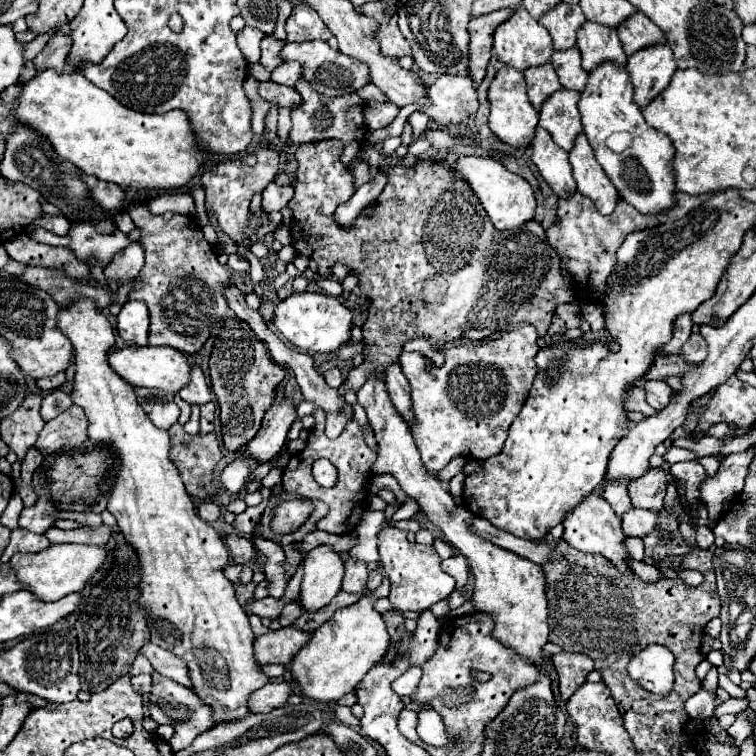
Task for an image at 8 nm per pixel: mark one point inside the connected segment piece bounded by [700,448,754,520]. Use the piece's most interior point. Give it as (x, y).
(728, 482)

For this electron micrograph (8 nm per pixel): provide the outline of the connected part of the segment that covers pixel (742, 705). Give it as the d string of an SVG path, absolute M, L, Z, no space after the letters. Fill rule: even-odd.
M730 698L730 700L722 702L722 704L716 708L714 716L718 718L718 716L722 716L722 714L740 714L740 712L744 712L746 708L748 708L748 698Z

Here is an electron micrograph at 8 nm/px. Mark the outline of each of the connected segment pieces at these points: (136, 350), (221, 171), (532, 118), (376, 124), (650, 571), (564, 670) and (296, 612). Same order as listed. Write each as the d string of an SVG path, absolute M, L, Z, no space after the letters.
M126 346L122 350L116 350L108 356L108 362L112 370L116 370L118 376L122 376L132 386L144 386L144 388L160 388L166 392L180 392L190 382L190 364L186 356L176 348L154 348L154 346Z
M258 148L256 158L258 162L254 166L244 166L240 160L220 162L218 166L204 172L200 178L206 190L206 210L218 216L218 224L234 242L248 240L246 228L250 220L250 208L248 208L250 200L256 192L262 192L276 178L276 172L278 172L278 154L274 150Z
M504 66L498 70L496 78L492 80L492 86L488 90L488 100L490 100L490 130L508 146L520 148L520 146L530 146L532 138L538 128L538 112L534 106L530 106L530 100L526 96L526 82L524 74L520 70L514 70L510 66Z
M372 102L366 106L364 110L364 124L369 131L378 130L378 128L386 128L394 116L398 114L398 106L394 106L392 102L388 104L378 104L378 102Z
M630 560L630 568L632 568L632 572L638 576L638 578L642 578L644 582L656 582L656 578L660 578L660 572L654 568L654 566L650 566L650 564L644 564L644 562L636 562L636 560Z
M560 652L552 656L552 662L560 678L560 694L564 702L586 682L586 676L594 670L594 662L586 654Z
M290 602L290 604L286 604L284 610L282 610L282 614L280 614L280 626L282 626L282 628L284 628L284 626L292 626L294 620L296 620L300 614L302 614L300 602Z

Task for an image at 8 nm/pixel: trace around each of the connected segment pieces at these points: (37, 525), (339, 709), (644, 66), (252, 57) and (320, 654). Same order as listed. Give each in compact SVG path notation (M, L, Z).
M48 496L38 498L38 502L30 508L24 508L20 514L20 528L26 528L34 534L44 534L48 528L54 526L56 522L56 512L58 508Z
M336 706L336 718L338 718L338 722L342 722L342 724L348 724L348 726L352 726L352 728L358 728L358 718L350 712L350 708L346 708L346 706Z
M656 44L628 56L626 70L634 86L634 102L646 108L668 86L676 62L668 44Z
M244 26L242 30L238 30L238 34L236 34L238 48L242 50L248 64L256 64L260 60L260 40L262 40L262 36L264 34L260 30L254 30L250 26Z
M384 578L382 584L374 590L374 594L362 598L352 606L336 610L334 616L312 634L310 642L300 650L300 654L294 656L290 670L304 696L314 698L318 702L338 700L340 696L354 692L366 672L380 662L380 658L390 646L390 634L386 630L382 614L374 610L374 602L378 598L386 598L388 592L390 582L388 578Z

